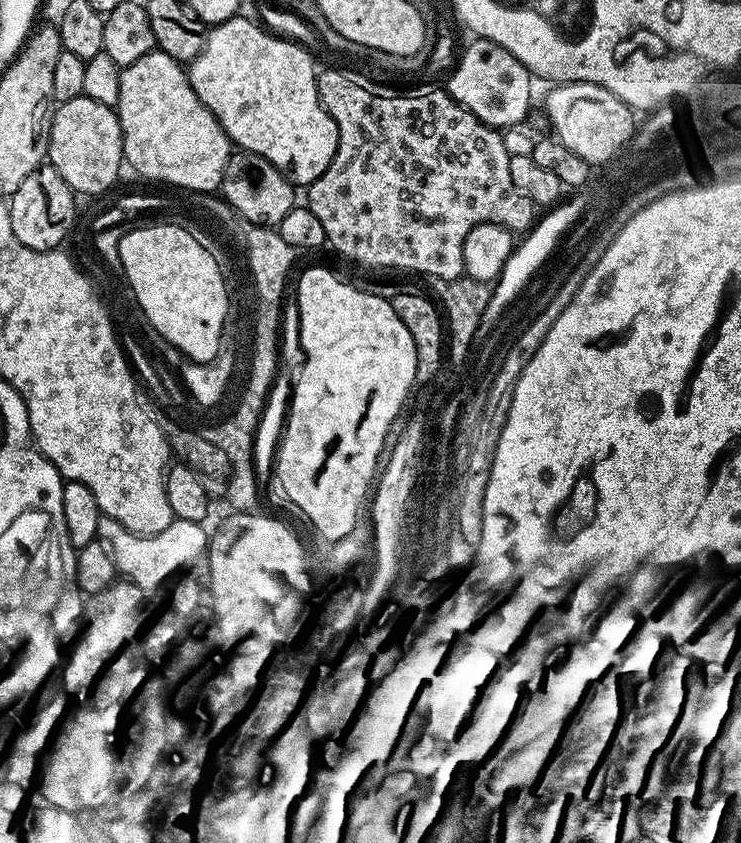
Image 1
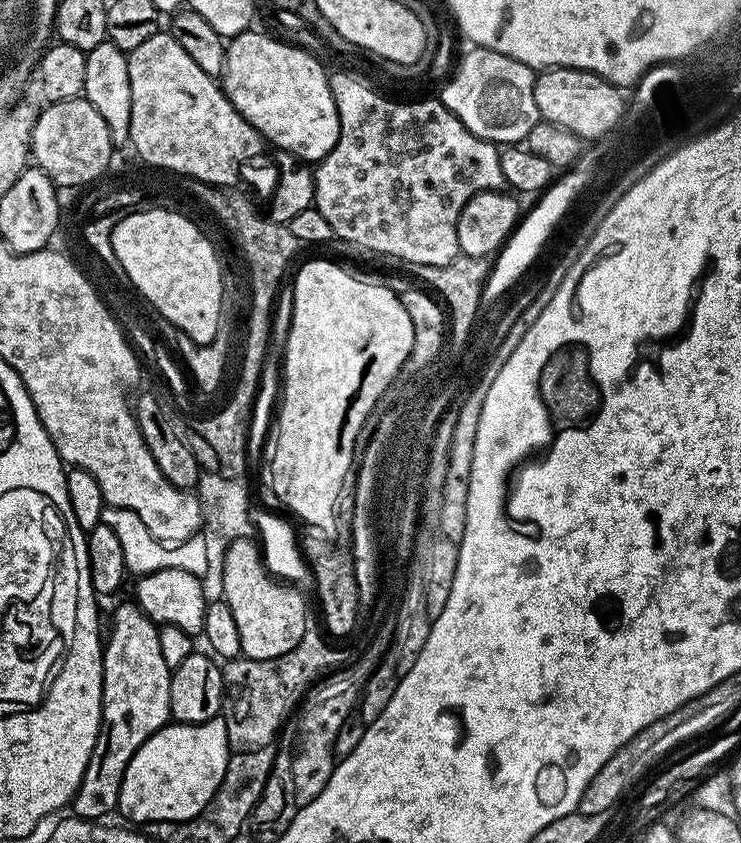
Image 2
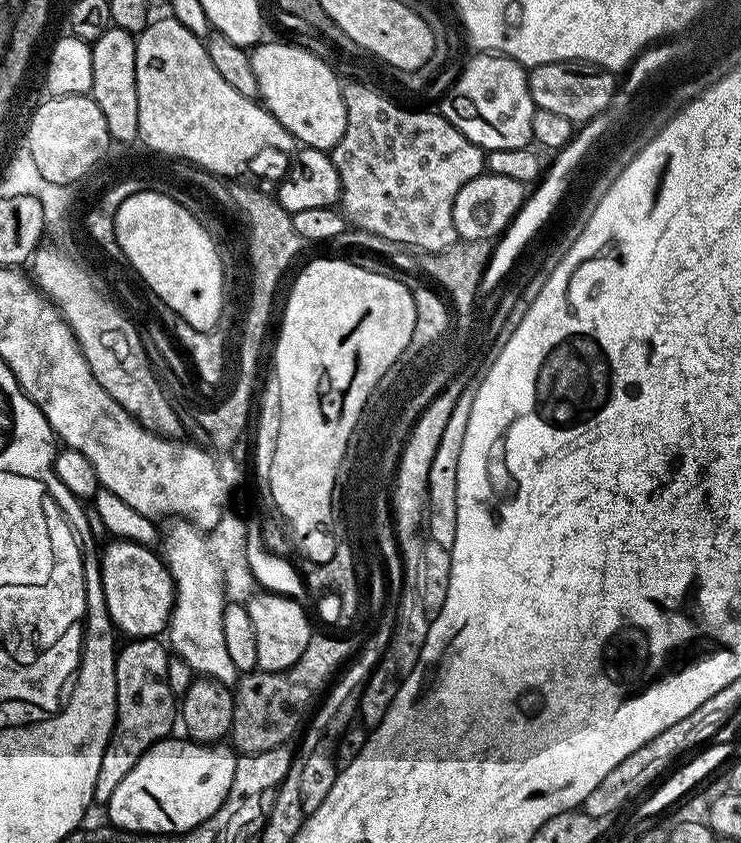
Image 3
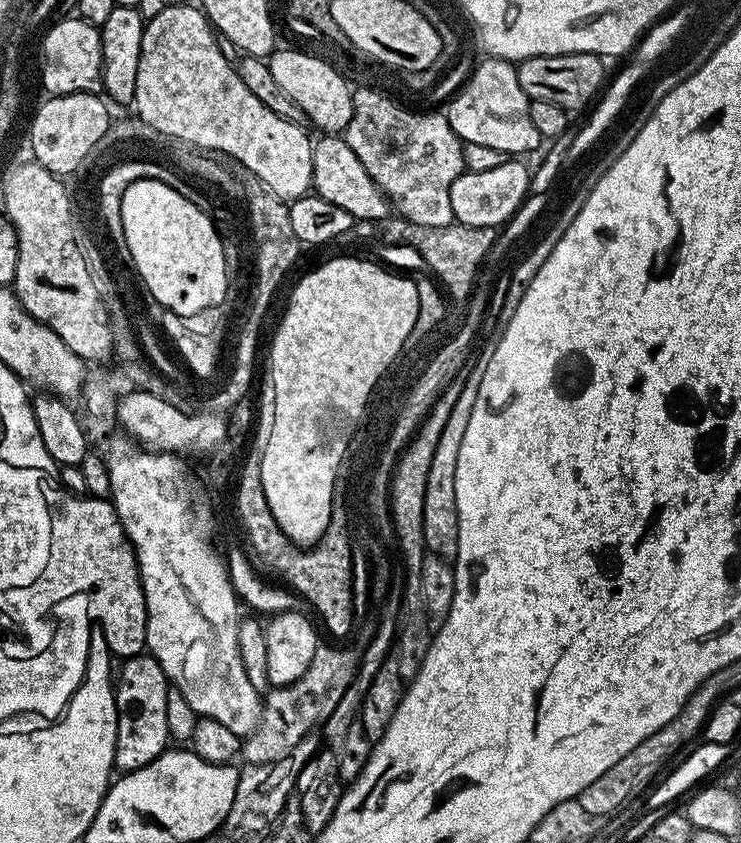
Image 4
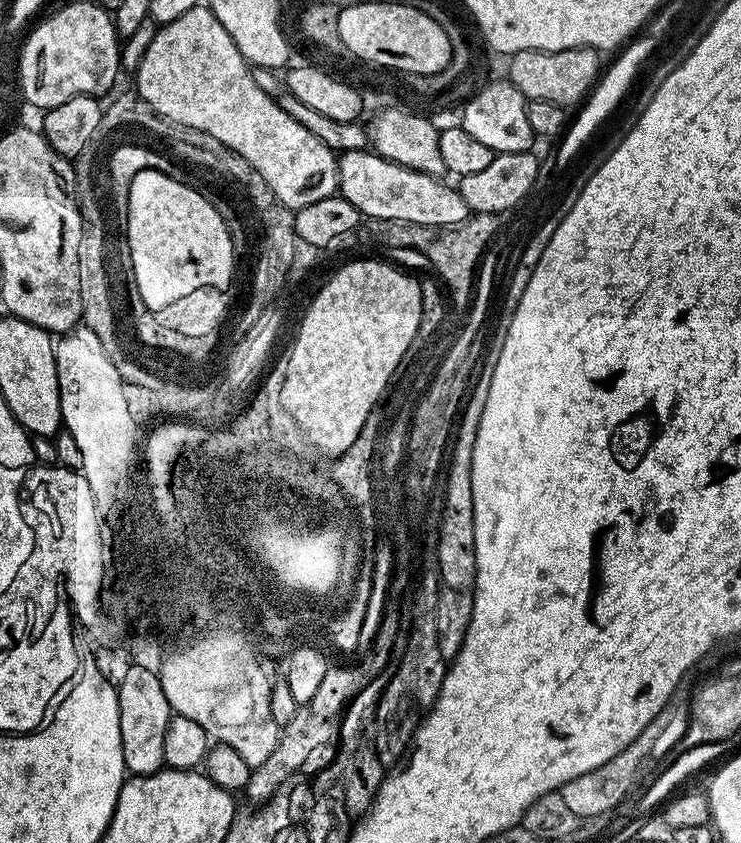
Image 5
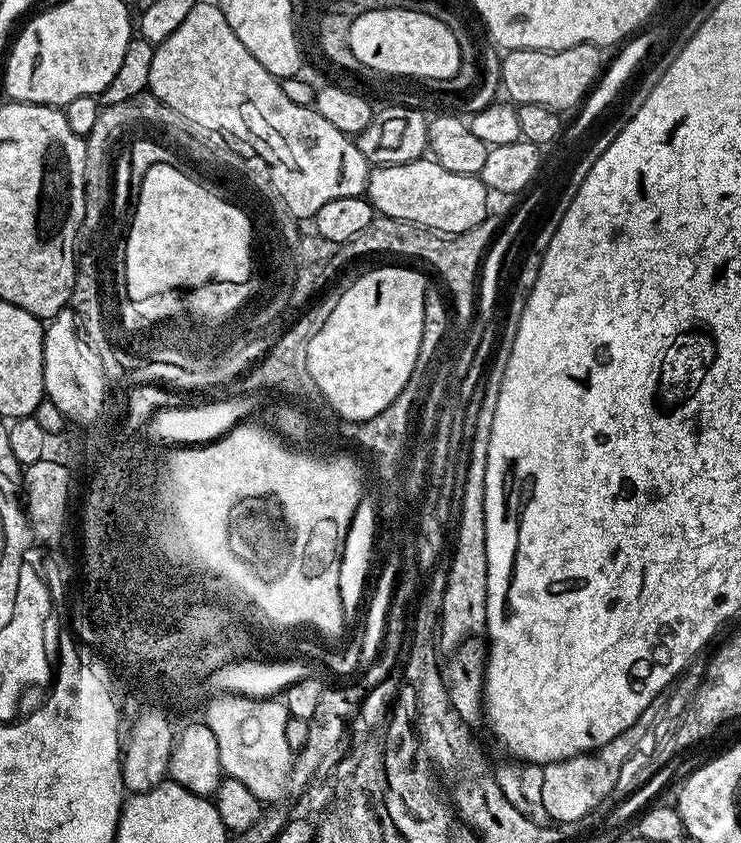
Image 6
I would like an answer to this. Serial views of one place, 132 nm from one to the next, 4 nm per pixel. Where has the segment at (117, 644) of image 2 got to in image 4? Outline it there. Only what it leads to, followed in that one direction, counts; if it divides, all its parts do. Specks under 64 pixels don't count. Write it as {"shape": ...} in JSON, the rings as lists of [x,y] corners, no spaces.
{"shape":[[[150,654],[129,656],[119,665],[116,693],[115,767],[121,773],[133,772],[158,758],[169,747],[166,726],[166,698],[170,681],[162,666]]]}

